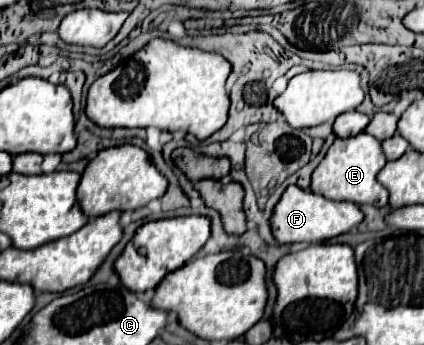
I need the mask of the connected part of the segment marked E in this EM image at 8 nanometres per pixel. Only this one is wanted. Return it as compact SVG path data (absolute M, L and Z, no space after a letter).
M362 132L358 136L350 136L350 138L336 138L334 144L330 146L326 158L314 170L310 190L314 194L326 196L330 200L350 200L354 204L386 206L388 190L376 180L378 172L386 166L386 162L388 160L384 156L382 144L366 132Z

